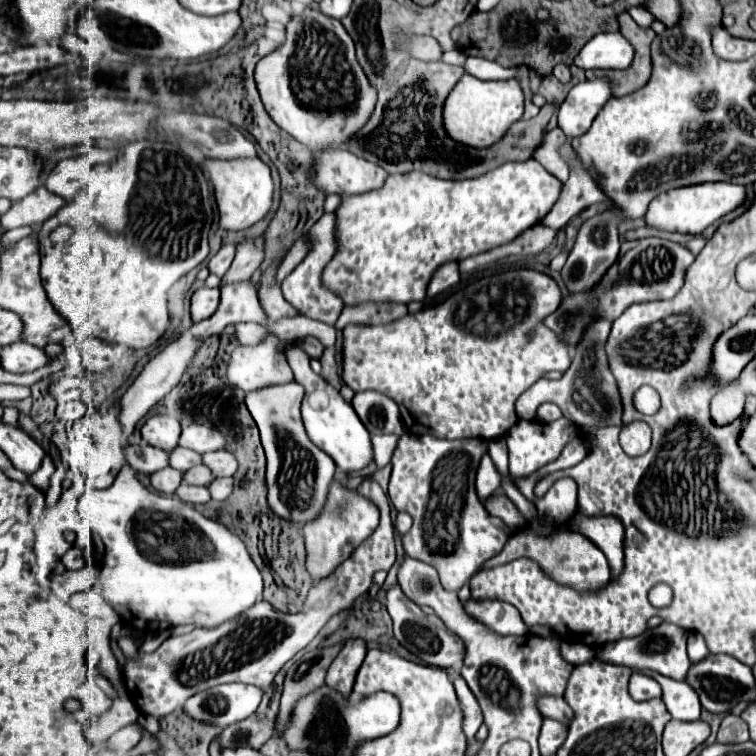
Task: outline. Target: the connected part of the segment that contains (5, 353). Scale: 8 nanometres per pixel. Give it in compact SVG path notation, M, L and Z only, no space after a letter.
M18 342L10 344L10 348L2 348L2 368L14 374L34 372L50 362L52 358L44 352L44 348L32 346L28 342Z

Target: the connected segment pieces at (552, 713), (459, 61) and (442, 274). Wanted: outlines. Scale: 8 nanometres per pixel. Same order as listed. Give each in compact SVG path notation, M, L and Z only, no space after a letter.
M538 696L536 698L536 706L540 710L542 716L546 718L552 718L552 720L558 720L558 722L564 722L568 724L570 722L570 706L564 702L564 698L558 698L558 696Z
M460 50L445 51L442 60L448 64L462 66L464 68L464 62L466 62L466 54L460 52Z
M458 262L444 264L442 268L438 268L438 272L434 274L434 278L431 278L427 288L427 296L434 297L436 294L448 290L448 288L454 286L458 280L460 280Z

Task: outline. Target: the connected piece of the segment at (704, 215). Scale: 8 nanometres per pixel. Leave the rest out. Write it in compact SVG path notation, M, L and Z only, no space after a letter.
M708 182L708 184L686 186L686 188L664 192L662 196L658 196L658 200L652 200L646 212L646 222L648 226L654 226L658 230L702 234L708 226L712 226L712 222L724 218L726 214L742 206L744 200L746 200L746 186L732 184L732 182Z

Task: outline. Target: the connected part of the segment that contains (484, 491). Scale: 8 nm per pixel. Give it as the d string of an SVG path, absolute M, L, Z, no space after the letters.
M484 454L480 460L480 466L478 466L478 474L476 474L476 494L480 500L486 500L498 488L500 488L500 474L498 474L492 458L488 454Z

